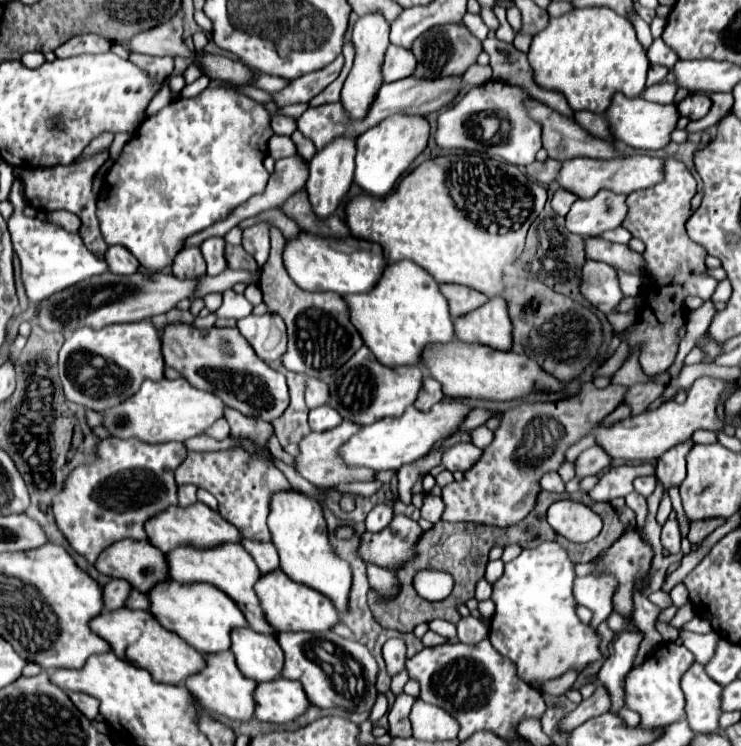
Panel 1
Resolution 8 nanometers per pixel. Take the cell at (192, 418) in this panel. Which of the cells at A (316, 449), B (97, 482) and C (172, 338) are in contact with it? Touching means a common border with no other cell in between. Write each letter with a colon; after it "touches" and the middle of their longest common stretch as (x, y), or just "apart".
A: apart
B: touches (146, 441)
C: touches (204, 390)

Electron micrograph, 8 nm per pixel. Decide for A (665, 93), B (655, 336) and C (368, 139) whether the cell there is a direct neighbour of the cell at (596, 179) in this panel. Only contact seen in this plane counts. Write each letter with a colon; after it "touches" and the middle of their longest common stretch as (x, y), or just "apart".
A: apart
B: touches (655, 184)
C: apart

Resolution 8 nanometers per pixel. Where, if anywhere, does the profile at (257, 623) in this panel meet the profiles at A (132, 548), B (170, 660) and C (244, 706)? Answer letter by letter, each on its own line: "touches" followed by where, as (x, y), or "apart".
A: touches (167, 565)
B: apart
C: apart

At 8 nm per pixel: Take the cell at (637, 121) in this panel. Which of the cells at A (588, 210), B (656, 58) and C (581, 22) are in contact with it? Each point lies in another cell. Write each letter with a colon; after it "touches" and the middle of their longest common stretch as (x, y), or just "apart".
A: apart
B: apart
C: touches (624, 96)

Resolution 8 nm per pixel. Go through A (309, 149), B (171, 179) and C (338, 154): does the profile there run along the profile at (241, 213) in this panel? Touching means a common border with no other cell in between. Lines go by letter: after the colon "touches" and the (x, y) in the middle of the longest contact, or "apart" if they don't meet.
A: touches (302, 157)
B: touches (230, 213)
C: touches (308, 175)

